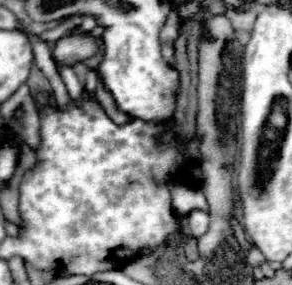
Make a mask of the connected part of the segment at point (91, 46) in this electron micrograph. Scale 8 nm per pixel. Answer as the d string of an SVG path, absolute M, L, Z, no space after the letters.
M75 28L69 36L59 38L55 42L55 48L51 50L51 58L57 66L57 72L61 72L63 68L73 68L79 62L97 56L99 50L101 46L91 32L83 28Z

